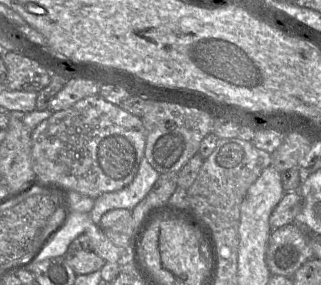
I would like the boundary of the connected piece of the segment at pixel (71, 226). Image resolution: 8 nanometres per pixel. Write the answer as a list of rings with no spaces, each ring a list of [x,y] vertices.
[[[75,191],[61,193],[64,218],[58,228],[50,235],[33,259],[22,269],[29,269],[33,264],[48,258],[62,257],[70,243],[83,234],[88,226],[88,218],[94,200]]]

